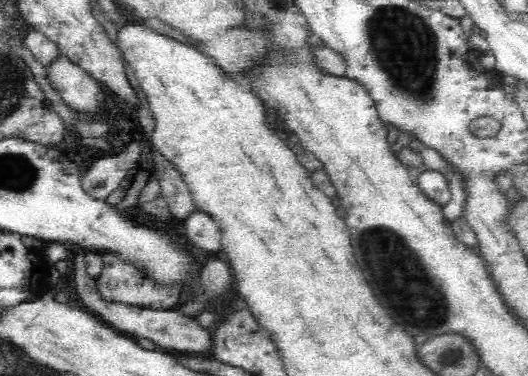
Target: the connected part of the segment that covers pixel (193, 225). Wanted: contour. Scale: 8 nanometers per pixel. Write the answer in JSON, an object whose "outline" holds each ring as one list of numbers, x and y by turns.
{"outline":[[204,212,193,213,184,225,188,241,194,243,196,249,206,253,216,253,223,249,220,228]]}

